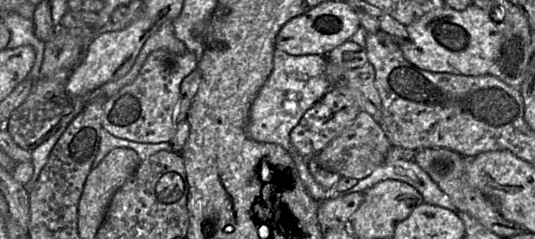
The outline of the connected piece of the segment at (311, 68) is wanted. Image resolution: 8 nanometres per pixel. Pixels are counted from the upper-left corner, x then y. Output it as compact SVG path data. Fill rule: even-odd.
M275 48L273 70L251 105L246 127L251 139L257 142L279 144L290 154L306 190L318 203L337 195L315 181L308 169L307 158L299 155L292 145L290 132L299 123L304 113L330 90L331 85L325 75L326 62L323 55L296 56Z

